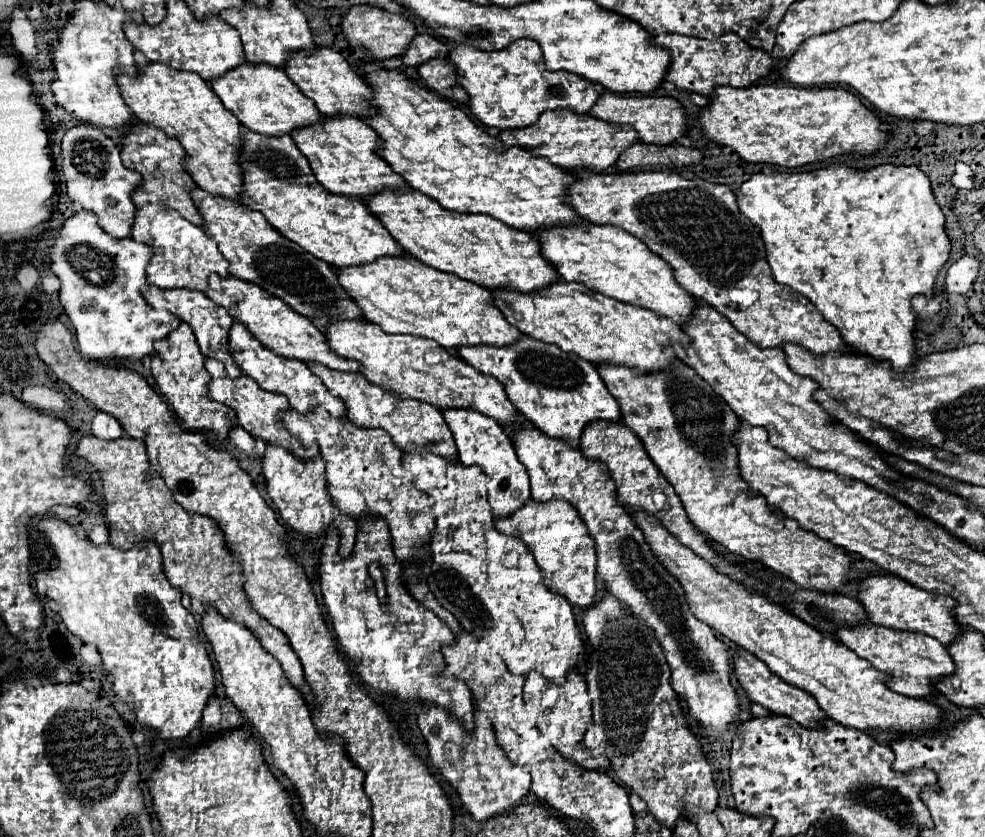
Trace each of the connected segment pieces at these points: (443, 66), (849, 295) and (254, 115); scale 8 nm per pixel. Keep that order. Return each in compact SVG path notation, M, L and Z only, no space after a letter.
M433 58L419 66L419 76L425 82L425 86L437 94L443 94L451 102L465 104L469 100L469 94L457 84L457 70L455 66L445 58Z
M881 164L871 170L853 170L849 166L827 166L813 172L775 172L775 174L753 174L747 182L741 184L739 194L739 210L761 228L761 236L767 244L767 262L773 270L773 276L777 282L791 286L795 292L803 294L811 304L815 304L827 322L831 322L839 332L845 344L853 348L857 354L869 356L875 362L887 360L895 372L907 372L917 362L915 358L915 338L913 330L917 326L917 314L911 308L911 298L915 294L933 296L935 292L935 278L943 264L949 260L951 254L951 240L945 232L945 216L933 196L929 178L917 168L917 166L893 166L893 164Z
M243 62L241 66L225 72L211 82L211 90L219 96L223 106L237 116L237 120L265 136L283 136L291 134L293 128L311 124L321 116L315 104L303 96L303 92L287 78L283 68L273 68L271 64L249 64Z

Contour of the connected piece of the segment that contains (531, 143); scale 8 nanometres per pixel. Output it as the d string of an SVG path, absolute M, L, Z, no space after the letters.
M549 110L539 116L539 120L527 128L499 132L499 140L505 146L519 146L519 148L539 148L545 146L545 150L531 150L535 156L547 158L551 164L557 164L559 168L587 168L595 172L603 172L611 168L617 158L623 154L625 148L639 142L637 130L631 126L615 126L605 120L593 118L591 114L577 114L571 110Z

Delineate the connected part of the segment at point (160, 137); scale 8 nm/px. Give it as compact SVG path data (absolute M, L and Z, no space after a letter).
M141 122L141 124L133 126L123 138L121 160L127 168L139 172L143 178L141 184L131 192L133 204L143 206L145 202L155 202L165 208L177 210L185 220L201 226L203 218L199 216L199 212L191 200L191 194L189 194L197 184L191 180L191 176L187 176L187 172L183 168L183 158L185 158L185 152L183 152L183 146L179 144L179 140L167 136L157 126Z

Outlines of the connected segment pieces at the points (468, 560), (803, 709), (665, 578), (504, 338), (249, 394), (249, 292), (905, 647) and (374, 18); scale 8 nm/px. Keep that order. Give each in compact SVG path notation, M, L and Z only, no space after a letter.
M409 446L403 452L402 464L415 478L415 486L433 502L435 530L431 536L433 540L429 541L428 546L429 550L433 550L435 562L429 576L431 592L449 612L453 612L453 616L457 616L459 624L465 630L473 632L481 640L485 650L501 656L513 674L525 676L531 670L537 670L551 682L563 684L569 670L577 668L577 664L583 660L585 648L581 632L575 624L571 604L561 594L549 592L549 588L545 588L545 574L541 572L541 568L537 568L537 562L533 560L529 548L525 548L523 540L519 540L519 536L507 536L495 530L493 514L487 502L489 476L485 476L485 472L481 472L481 468L477 466L467 468L459 460L453 462L415 446Z
M737 648L735 654L733 654L733 670L735 670L735 676L741 684L741 688L747 692L747 696L765 706L767 710L771 712L777 712L777 714L783 714L783 716L789 716L793 720L797 720L799 724L803 726L811 726L811 728L819 728L819 720L827 718L825 712L817 706L817 702L813 700L813 696L809 696L807 692L783 682L779 676L775 676L765 662L761 662L757 656L753 656L751 652L747 652L745 648Z
M519 428L513 434L513 446L515 446L517 458L523 462L523 466L529 472L531 496L535 500L547 502L553 498L563 498L577 508L577 512L581 514L581 518L585 520L585 524L589 528L591 538L595 540L595 550L599 552L597 554L597 562L599 562L597 570L599 570L599 576L603 578L603 582L607 584L607 590L613 596L617 596L617 600L623 600L623 604L629 606L629 610L633 614L637 614L637 618L645 620L655 630L655 636L661 642L661 648L663 648L665 658L667 658L671 672L673 672L673 676L671 676L673 690L677 690L677 694L681 698L685 698L689 714L699 720L705 736L719 738L729 728L729 724L735 720L735 716L739 712L737 694L729 682L727 646L713 634L713 630L705 622L701 622L693 616L693 612L689 610L689 604L685 602L683 588L657 562L657 558L649 550L649 544L645 542L643 532L637 528L633 518L627 514L627 510L617 500L617 492L615 492L613 478L609 476L609 468L605 468L605 464L601 464L599 460L585 458L581 454L579 446L573 448L571 444L565 444L565 440L551 438L545 432L541 432L539 428Z
M385 256L385 260L375 260L373 264L361 264L361 268L333 268L339 280L339 286L353 296L355 304L361 308L363 316L379 324L389 334L413 334L423 336L439 342L447 350L457 350L461 346L507 346L521 338L521 332L513 328L505 316L493 306L491 292L487 288L481 288L479 284L467 282L459 276L445 274L441 270L435 270L417 258L411 256Z
M207 358L205 360L205 368L211 374L211 386L209 386L209 396L221 404L227 404L229 408L235 410L237 414L237 422L239 426L243 426L253 438L263 438L265 442L275 442L287 450L291 450L297 458L301 460L315 460L319 456L319 448L313 444L309 448L305 448L297 436L293 436L279 420L279 412L285 412L289 408L289 402L285 396L281 394L269 394L263 388L259 388L259 384L249 378L249 376L239 376L239 378L229 378L223 364L219 360Z
M211 274L205 296L209 296L215 304L223 304L223 308L235 320L241 320L261 344L265 344L269 350L273 350L279 356L295 358L295 360L303 360L303 362L321 362L323 366L331 368L331 370L359 372L359 364L355 360L351 362L351 360L339 358L337 354L333 354L329 350L325 336L311 324L309 318L293 312L293 308L289 308L283 300L277 300L277 296L271 296L263 288L249 284L247 280L241 280L235 276L221 278L217 274Z
M865 622L865 624L857 624L853 628L851 626L839 628L837 638L841 644L851 648L859 658L865 658L867 662L871 662L873 668L889 674L891 680L887 684L897 694L925 698L933 692L935 680L949 676L955 670L955 664L953 664L947 648L939 640L935 640L927 634L917 634L917 632L913 634L913 632L885 628L885 626L877 626L873 622Z
M353 6L353 8L349 8L349 12L343 18L341 30L347 36L347 40L351 42L351 46L363 46L363 48L371 50L377 60L403 56L405 50L409 48L411 40L417 34L415 24L411 20L403 18L401 14L393 14L393 12L387 12L383 8L377 8L377 6Z

